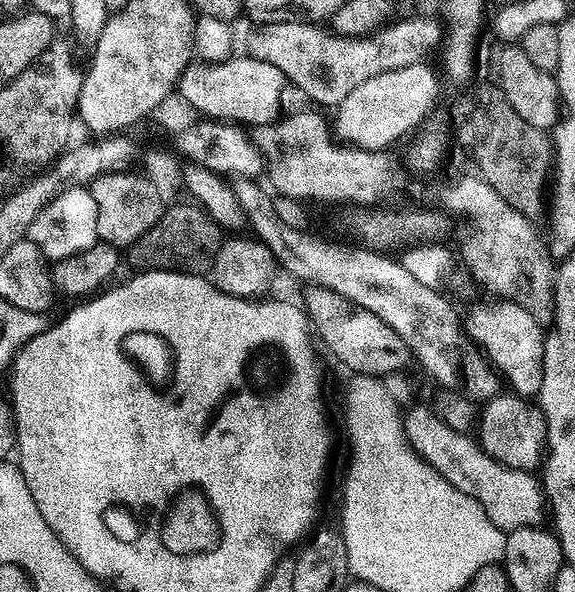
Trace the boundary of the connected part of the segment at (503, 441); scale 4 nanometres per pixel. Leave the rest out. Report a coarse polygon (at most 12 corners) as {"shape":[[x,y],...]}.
{"shape":[[515,393],[485,400],[476,438],[498,463],[537,472],[544,413]]}

